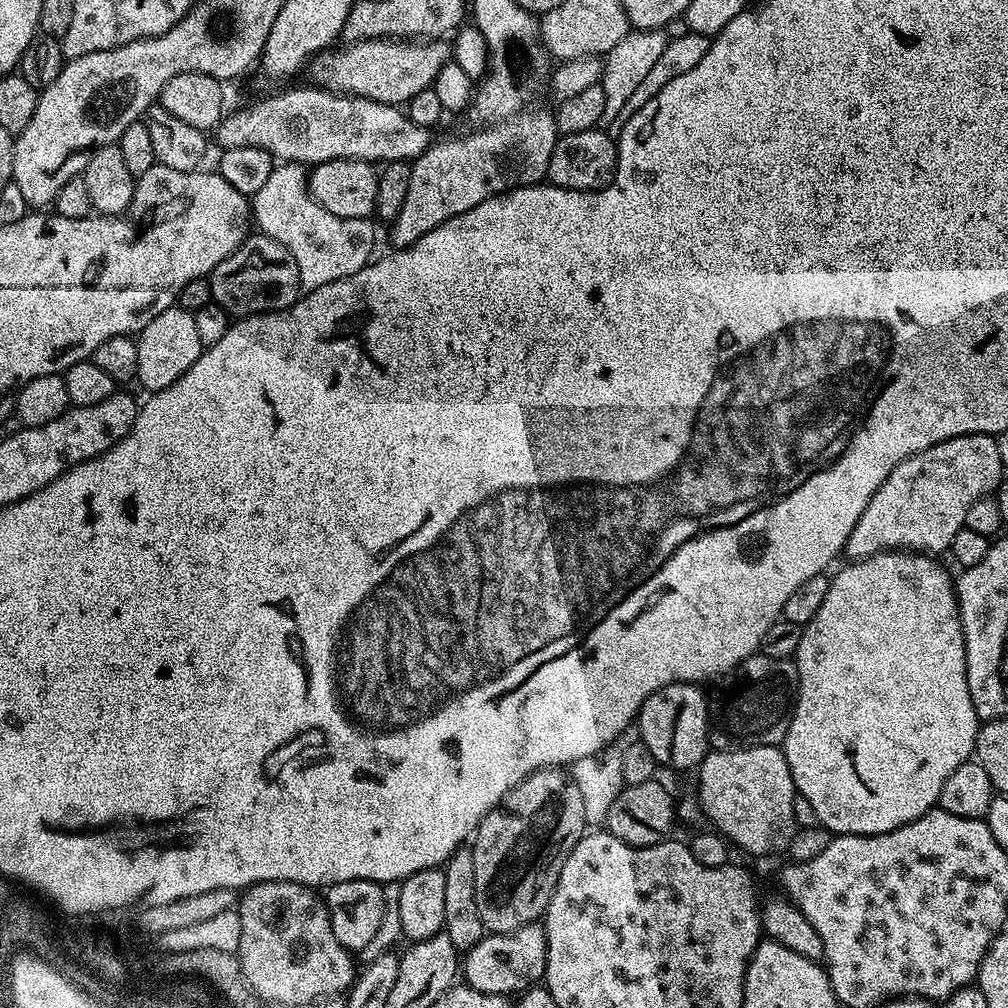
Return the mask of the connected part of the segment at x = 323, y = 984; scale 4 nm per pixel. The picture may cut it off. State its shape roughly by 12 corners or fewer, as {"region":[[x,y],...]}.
{"region":[[285,880],[238,902],[240,965],[269,1005],[358,975],[325,897]]}

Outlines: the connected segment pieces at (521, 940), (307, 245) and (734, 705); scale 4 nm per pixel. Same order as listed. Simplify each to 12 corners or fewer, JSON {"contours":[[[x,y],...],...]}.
{"contours":[[[540,922],[485,934],[463,983],[511,997],[543,981]],[[275,165],[250,200],[259,235],[290,250],[304,292],[367,269],[376,228]],[[747,656],[708,698],[716,750],[783,745],[800,680]]]}

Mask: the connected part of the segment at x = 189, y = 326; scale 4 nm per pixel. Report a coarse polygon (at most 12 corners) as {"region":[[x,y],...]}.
{"region":[[162,310],[135,337],[136,380],[174,386],[204,351],[192,313]]}

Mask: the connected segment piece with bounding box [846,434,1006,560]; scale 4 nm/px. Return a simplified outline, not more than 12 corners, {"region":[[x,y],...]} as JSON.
{"region":[[996,436],[906,458],[846,549],[947,553],[1005,479]]}

